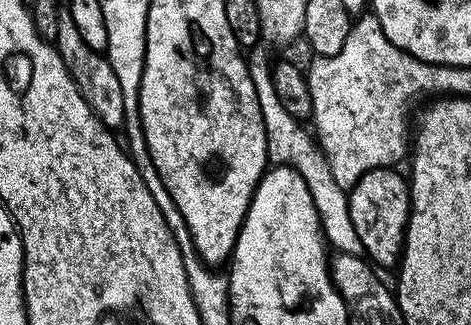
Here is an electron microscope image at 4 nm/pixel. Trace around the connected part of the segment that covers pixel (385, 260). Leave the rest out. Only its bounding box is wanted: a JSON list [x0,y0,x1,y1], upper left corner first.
[347,167,411,268]

